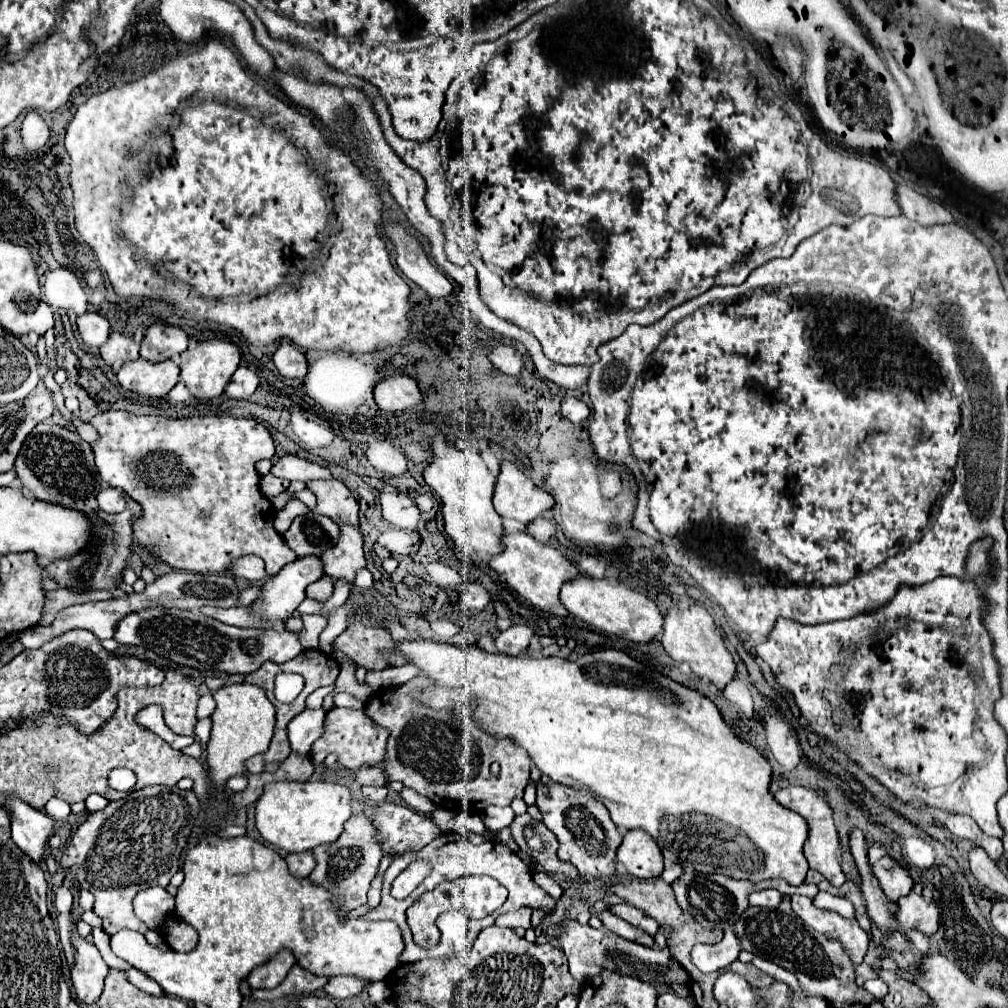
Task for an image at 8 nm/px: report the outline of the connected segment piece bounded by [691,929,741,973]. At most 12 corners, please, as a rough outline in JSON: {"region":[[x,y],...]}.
{"region":[[733,929],[717,945],[697,944],[691,963],[713,973],[737,959],[741,943]]}

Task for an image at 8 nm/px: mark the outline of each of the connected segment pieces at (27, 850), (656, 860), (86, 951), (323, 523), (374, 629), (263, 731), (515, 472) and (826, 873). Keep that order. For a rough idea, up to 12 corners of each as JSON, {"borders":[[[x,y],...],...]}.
{"borders":[[[17,797],[11,813],[11,839],[41,865],[55,821]],[[647,833],[623,837],[617,859],[629,875],[655,879],[663,855]],[[75,927],[73,991],[91,1007],[103,991],[109,967]],[[297,517],[283,537],[297,557],[321,557],[337,545],[329,517]],[[353,621],[335,649],[359,667],[405,665],[379,625]],[[247,683],[213,693],[207,771],[215,791],[273,737],[275,707]],[[505,461],[493,505],[529,525],[555,499]],[[807,787],[775,793],[807,821],[805,857],[833,887],[843,875],[839,835],[825,797]]]}

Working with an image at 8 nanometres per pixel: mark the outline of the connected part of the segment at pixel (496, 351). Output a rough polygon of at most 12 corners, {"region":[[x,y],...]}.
{"region":[[511,345],[493,347],[489,359],[499,371],[517,377],[521,353]]}

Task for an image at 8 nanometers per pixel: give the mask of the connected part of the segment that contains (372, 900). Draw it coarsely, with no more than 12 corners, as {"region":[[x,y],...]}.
{"region":[[381,875],[373,879],[367,905],[375,907],[381,899]]}

